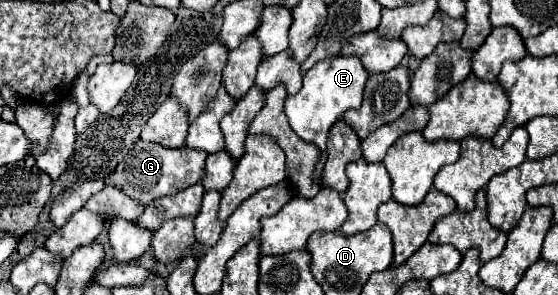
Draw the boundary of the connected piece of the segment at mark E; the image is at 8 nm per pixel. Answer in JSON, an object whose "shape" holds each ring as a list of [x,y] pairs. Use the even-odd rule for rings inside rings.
{"shape":[[[334,56],[326,62],[318,62],[310,72],[304,74],[304,84],[298,94],[286,98],[286,116],[290,120],[292,130],[304,140],[312,142],[322,150],[320,162],[316,166],[314,178],[321,185],[322,172],[326,162],[326,144],[330,126],[350,108],[358,108],[362,104],[362,92],[366,84],[368,72],[354,56]]]}

